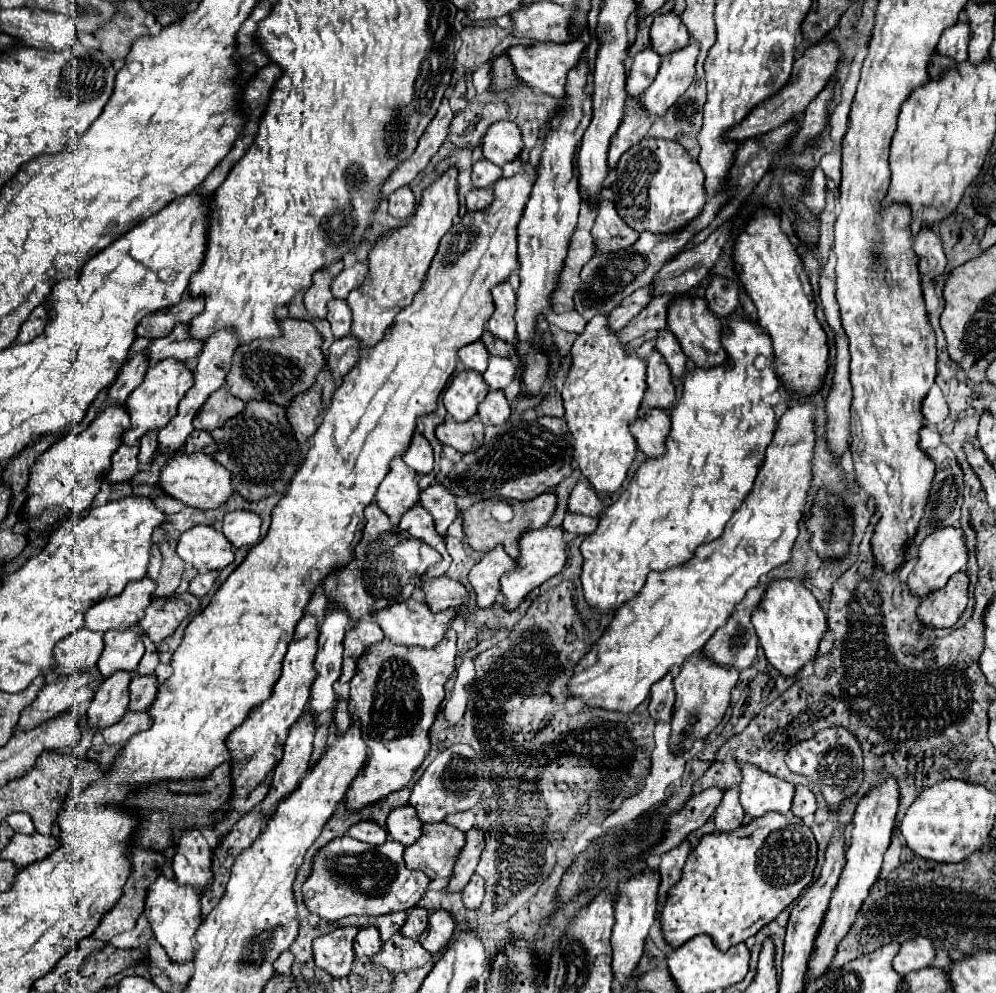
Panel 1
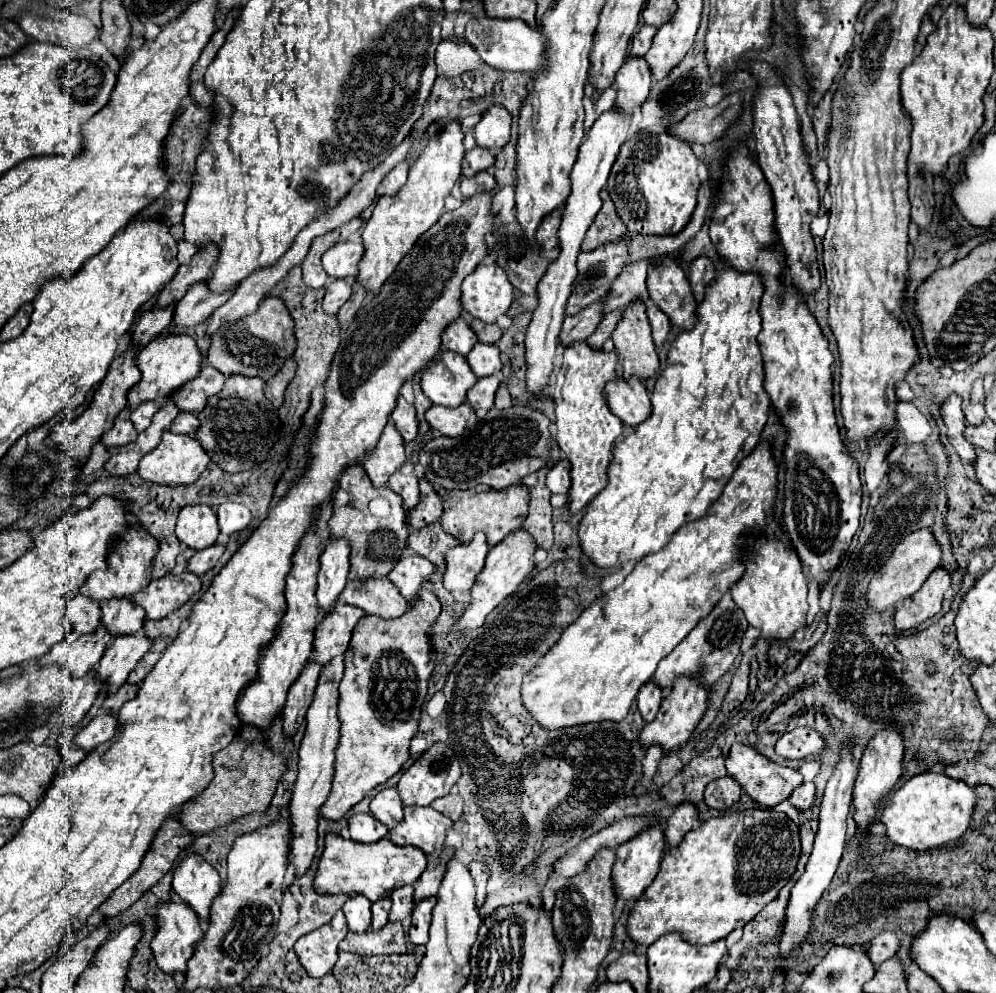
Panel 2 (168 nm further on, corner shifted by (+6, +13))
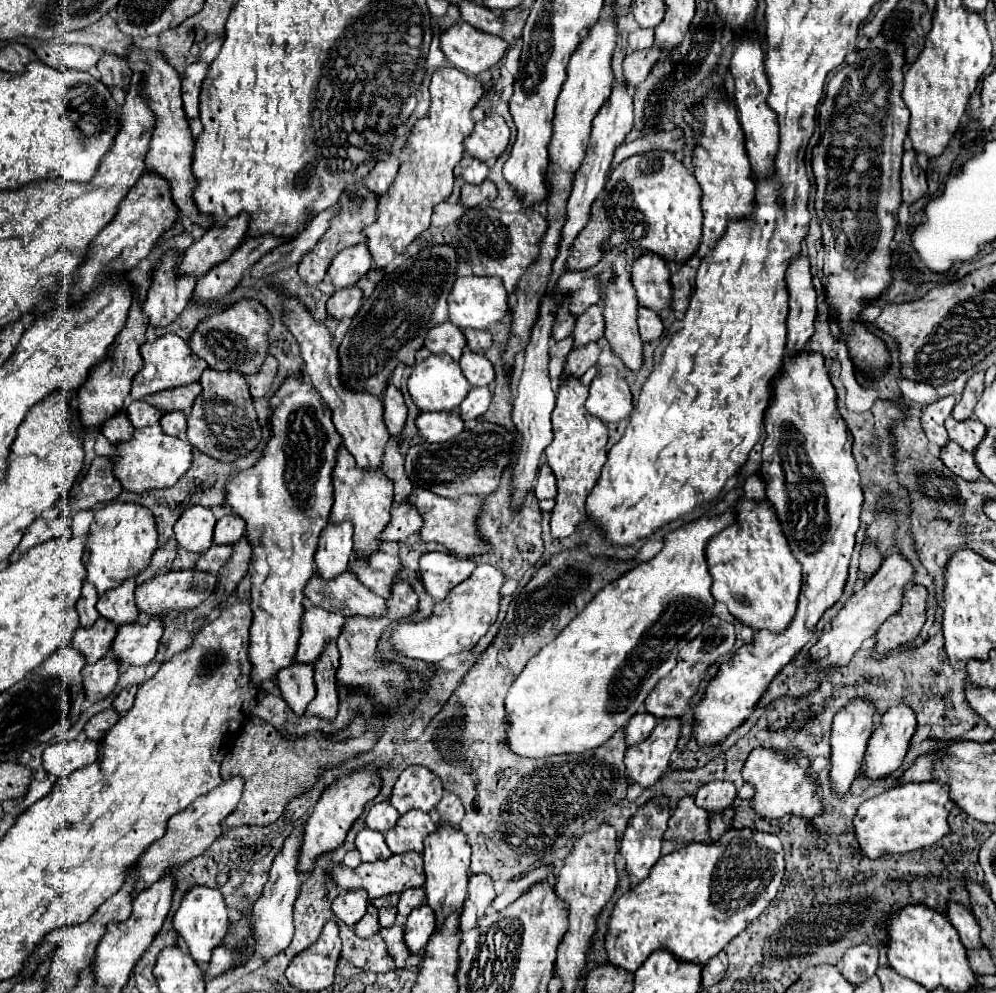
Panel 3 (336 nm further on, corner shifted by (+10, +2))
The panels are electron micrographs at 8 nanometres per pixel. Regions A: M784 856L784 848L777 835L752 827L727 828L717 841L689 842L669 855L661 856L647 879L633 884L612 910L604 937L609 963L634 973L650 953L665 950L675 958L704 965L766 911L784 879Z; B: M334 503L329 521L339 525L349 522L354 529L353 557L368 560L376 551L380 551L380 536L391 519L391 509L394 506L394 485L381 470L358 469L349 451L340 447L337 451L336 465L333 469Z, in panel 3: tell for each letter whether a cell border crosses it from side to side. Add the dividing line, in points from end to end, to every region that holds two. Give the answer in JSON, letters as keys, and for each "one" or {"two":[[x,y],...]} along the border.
{"A":"one","B":"one"}

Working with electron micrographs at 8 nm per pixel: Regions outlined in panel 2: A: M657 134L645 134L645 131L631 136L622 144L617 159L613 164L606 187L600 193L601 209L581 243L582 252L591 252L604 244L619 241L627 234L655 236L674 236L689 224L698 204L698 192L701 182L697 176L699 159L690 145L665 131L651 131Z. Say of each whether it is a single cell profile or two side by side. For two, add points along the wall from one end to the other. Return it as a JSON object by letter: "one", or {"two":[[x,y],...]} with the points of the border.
{"A":{"two":[[605,188],[618,217],[628,233]]}}

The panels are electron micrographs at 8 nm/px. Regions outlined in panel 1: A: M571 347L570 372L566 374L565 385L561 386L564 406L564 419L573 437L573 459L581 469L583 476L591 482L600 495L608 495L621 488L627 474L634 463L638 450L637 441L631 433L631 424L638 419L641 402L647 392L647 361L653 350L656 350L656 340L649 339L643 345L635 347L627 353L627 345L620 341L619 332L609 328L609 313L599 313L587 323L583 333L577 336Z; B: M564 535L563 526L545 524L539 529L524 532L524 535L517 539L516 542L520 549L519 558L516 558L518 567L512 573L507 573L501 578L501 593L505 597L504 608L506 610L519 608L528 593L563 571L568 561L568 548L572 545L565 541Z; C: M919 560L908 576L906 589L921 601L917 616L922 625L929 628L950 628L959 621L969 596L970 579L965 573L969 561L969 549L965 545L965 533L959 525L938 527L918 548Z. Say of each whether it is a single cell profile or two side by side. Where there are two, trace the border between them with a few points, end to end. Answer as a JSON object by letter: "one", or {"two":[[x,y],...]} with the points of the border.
{"A":"one","B":"one","C":{"two":[[964,570],[955,572],[944,585],[934,589],[921,600]]}}

